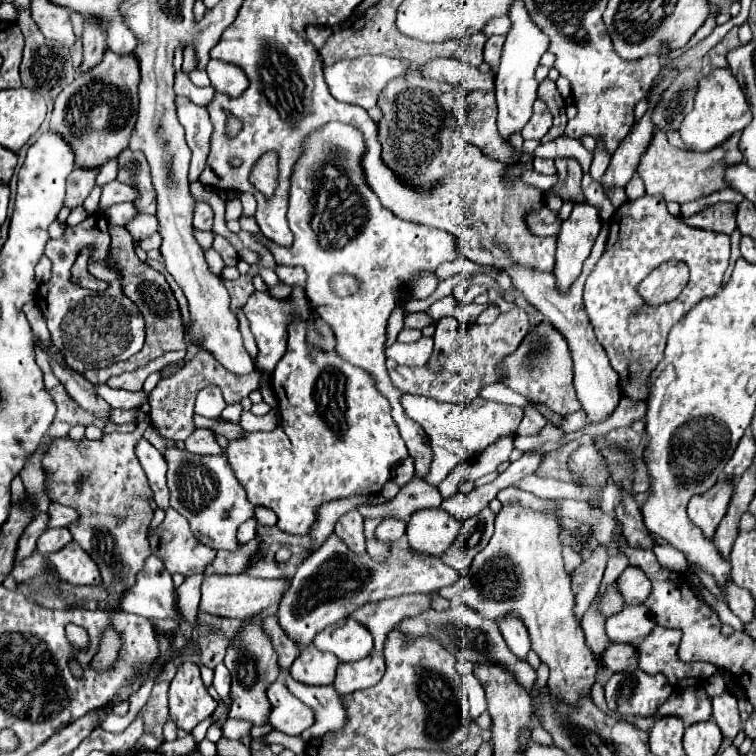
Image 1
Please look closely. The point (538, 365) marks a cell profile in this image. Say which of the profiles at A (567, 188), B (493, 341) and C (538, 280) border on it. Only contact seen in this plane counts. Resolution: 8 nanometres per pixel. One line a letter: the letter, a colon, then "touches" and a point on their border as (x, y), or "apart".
A: apart
B: touches (511, 353)
C: touches (569, 358)

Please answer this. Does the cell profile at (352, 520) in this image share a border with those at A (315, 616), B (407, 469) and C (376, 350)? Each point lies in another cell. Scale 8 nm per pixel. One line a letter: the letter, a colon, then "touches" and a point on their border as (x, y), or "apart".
A: touches (346, 545)
B: apart
C: apart

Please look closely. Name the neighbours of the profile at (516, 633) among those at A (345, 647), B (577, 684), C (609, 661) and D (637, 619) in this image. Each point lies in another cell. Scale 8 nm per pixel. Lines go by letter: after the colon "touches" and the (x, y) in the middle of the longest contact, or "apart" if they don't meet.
A: apart
B: touches (522, 623)
C: apart
D: apart

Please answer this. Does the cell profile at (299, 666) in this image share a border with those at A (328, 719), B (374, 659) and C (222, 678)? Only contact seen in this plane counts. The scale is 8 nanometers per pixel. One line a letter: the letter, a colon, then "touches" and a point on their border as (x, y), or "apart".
A: touches (305, 683)
B: touches (335, 673)
C: apart

